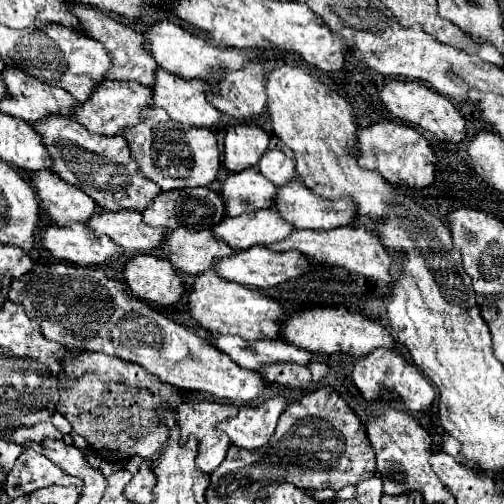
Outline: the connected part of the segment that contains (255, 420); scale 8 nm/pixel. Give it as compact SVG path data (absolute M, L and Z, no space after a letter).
M272 396L258 408L240 406L236 418L226 420L216 430L228 434L230 442L238 448L256 450L262 448L276 430L280 414L286 410L288 398L286 396Z

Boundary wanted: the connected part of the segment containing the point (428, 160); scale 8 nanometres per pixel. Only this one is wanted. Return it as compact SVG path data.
M378 122L374 126L362 128L358 132L358 148L362 152L360 166L368 170L378 170L394 186L406 186L418 190L434 184L436 154L430 148L428 140L408 124Z

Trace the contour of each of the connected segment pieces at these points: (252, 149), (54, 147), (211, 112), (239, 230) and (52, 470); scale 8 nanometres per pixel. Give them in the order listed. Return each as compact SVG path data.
M238 124L228 128L226 138L224 138L224 168L228 172L242 172L250 166L256 166L260 162L260 156L268 150L268 134L258 128L258 126L248 126L248 124Z
M52 116L44 124L34 124L42 134L44 146L48 146L54 158L54 172L68 184L86 192L104 210L136 210L144 212L146 206L158 196L160 186L138 172L138 164L130 156L128 142L120 136L96 136L88 132L80 122L66 116Z
M158 68L154 90L154 106L164 108L172 122L184 128L216 128L220 112L208 102L208 86L202 80L184 80Z
M276 208L256 210L238 218L224 218L218 226L212 228L234 250L246 250L254 244L270 246L288 238L294 232L294 226L288 224Z
M28 450L20 454L14 468L10 470L8 482L6 482L6 494L10 500L14 500L28 494L28 490L38 490L38 488L46 488L54 484L76 486L78 490L82 490L82 480L76 480L74 476L60 472L60 468L56 468L56 464L52 464L40 452Z

